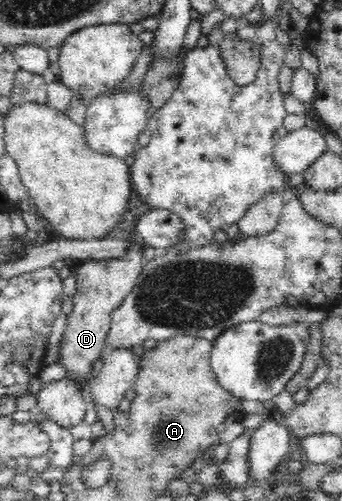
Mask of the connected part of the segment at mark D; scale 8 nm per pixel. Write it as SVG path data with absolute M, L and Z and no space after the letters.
M137 244L122 258L80 262L77 269L74 306L62 332L57 360L66 370L66 377L81 392L96 377L98 365L107 355L113 312L129 296L145 265L142 245Z

